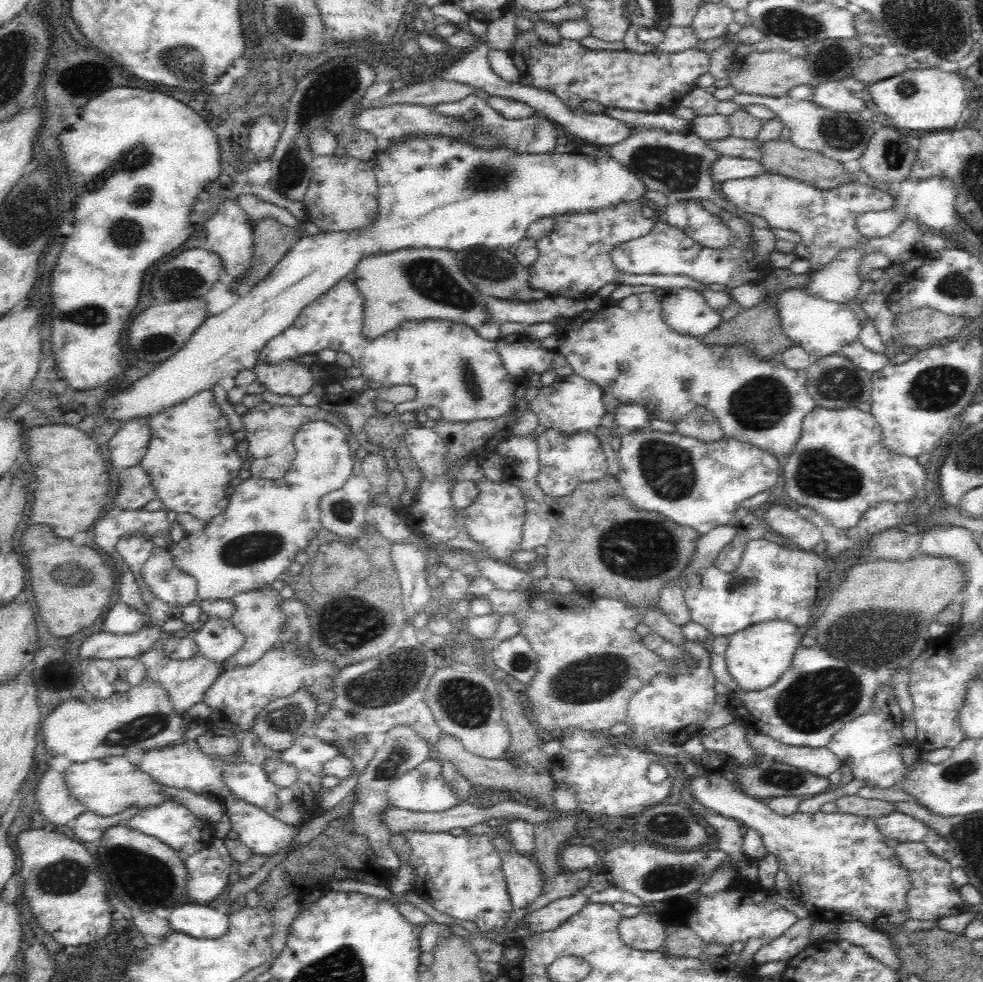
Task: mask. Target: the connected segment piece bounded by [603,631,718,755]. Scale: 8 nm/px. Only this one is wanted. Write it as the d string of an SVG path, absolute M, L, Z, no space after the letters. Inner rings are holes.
M651 631L645 636L640 636L639 641L644 648L651 650L662 658L675 658L685 655L696 656L700 659L698 668L683 669L681 674L671 676L658 674L651 678L644 686L640 687L628 701L624 724L628 726L630 733L621 734L614 742L606 745L603 752L606 755L618 754L618 748L625 746L630 750L649 750L650 744L672 744L681 746L690 735L696 735L704 723L714 714L718 707L716 702L716 677L711 668L710 647L706 641L692 641L684 639L680 644L674 643ZM616 741L619 741L616 743Z

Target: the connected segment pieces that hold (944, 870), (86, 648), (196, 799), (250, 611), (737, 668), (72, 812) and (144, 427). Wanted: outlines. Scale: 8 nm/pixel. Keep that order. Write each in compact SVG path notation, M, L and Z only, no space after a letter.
M901 842L896 844L893 848L894 856L900 861L900 867L908 873L908 892L904 898L904 913L907 920L938 920L939 918L946 918L947 916L956 916L964 913L964 902L960 895L960 886L955 885L951 878L951 865L948 861L938 858L932 851L927 849L925 844L921 842Z
M159 627L144 628L136 634L114 636L100 631L100 634L90 634L80 644L78 656L80 660L116 660L117 658L136 658L148 650L161 634Z
M158 785L162 793L171 796L176 803L188 807L198 818L214 824L220 820L223 814L222 805L218 801L212 801L208 797L192 792L192 790L180 790L174 786Z
M271 587L246 591L229 599L230 604L233 606L233 613L229 621L243 636L243 643L230 658L221 660L222 671L250 666L262 659L269 650L279 645L285 619L285 616L280 612L281 608L279 608L281 600L282 597L279 593Z
M771 618L731 634L725 659L734 681L746 690L758 690L776 682L790 666L793 654L800 646L802 635L798 627L788 620Z
M46 770L36 784L34 800L38 816L54 826L66 826L70 820L82 813L81 804L69 796L64 786L63 772Z
M146 421L126 422L110 436L108 460L116 470L133 468L140 464L148 450L150 425Z

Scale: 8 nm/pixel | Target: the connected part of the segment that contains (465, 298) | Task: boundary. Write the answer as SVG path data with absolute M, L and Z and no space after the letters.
M401 248L393 251L378 251L370 255L361 256L352 270L355 278L353 283L363 298L363 333L366 338L378 338L388 332L394 332L397 326L404 322L426 319L454 320L464 322L464 326L474 326L486 323L484 301L486 295L470 282L458 268L456 254L447 249Z

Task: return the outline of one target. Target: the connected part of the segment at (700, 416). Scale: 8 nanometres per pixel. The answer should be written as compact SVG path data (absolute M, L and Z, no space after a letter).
M706 406L692 408L684 418L671 422L673 433L704 442L718 440L724 432L718 418Z

